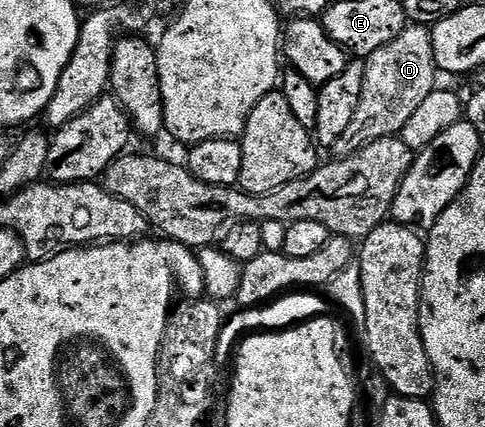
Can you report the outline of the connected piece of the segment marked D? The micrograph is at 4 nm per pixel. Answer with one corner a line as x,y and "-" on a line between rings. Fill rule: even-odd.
424,24
405,25
404,31
390,44
378,48
378,52
368,55
364,62
362,96
354,112
350,128
346,128
343,140
336,143
337,155
347,156
358,152
366,144
379,138
391,138
404,129
406,120
418,112
422,100
437,89
438,71
432,47
432,32

